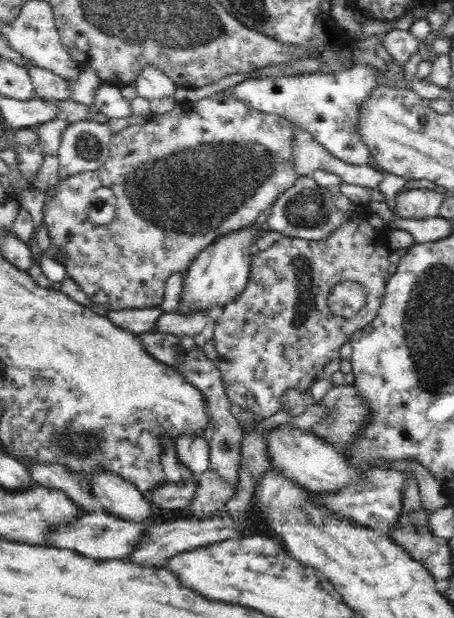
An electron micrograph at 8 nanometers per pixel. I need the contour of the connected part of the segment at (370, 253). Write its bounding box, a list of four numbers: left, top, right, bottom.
[216,190,391,419]

